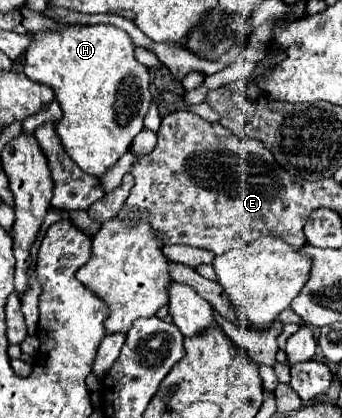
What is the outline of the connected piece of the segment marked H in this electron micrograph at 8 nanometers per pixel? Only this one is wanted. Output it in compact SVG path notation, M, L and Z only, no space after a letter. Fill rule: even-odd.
M72 25L60 31L34 33L34 43L26 51L24 73L28 79L48 85L60 103L64 117L56 123L56 133L68 157L94 177L102 177L130 149L134 137L144 129L142 121L150 109L148 67L134 59L134 43L126 31L114 25Z

